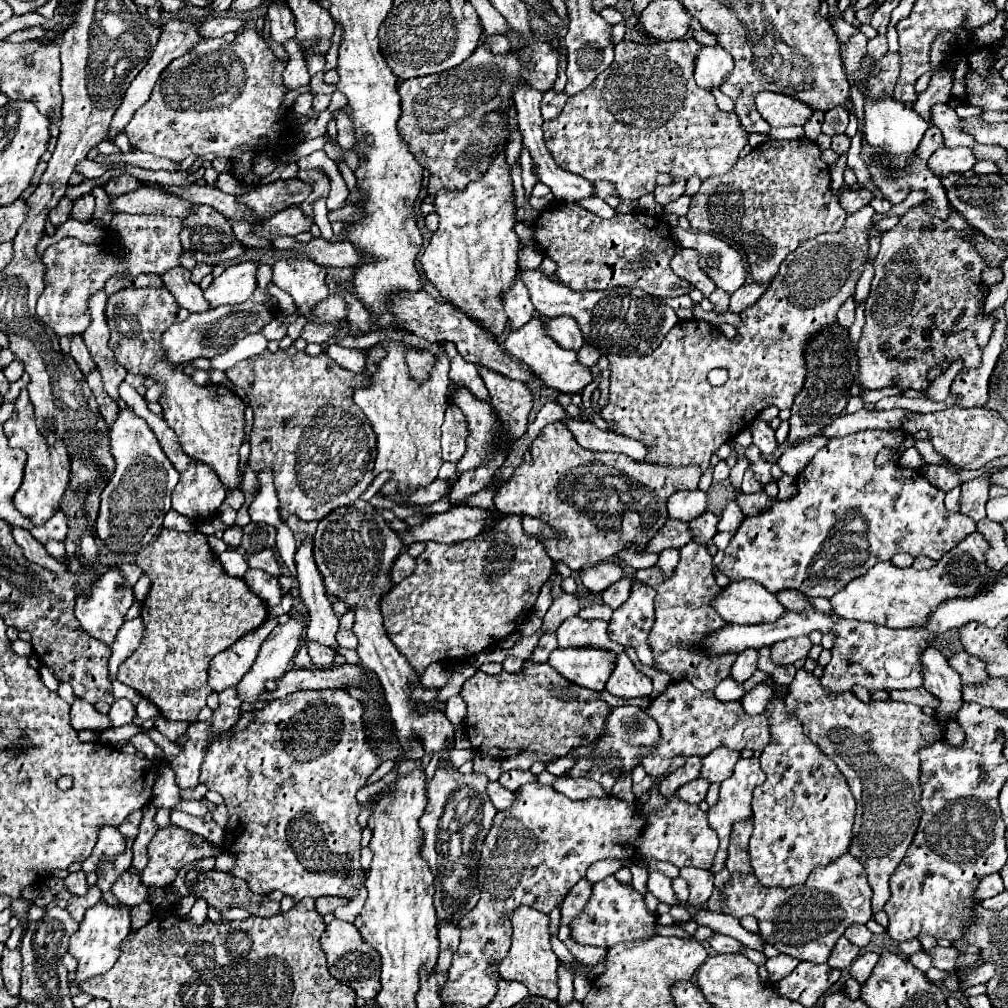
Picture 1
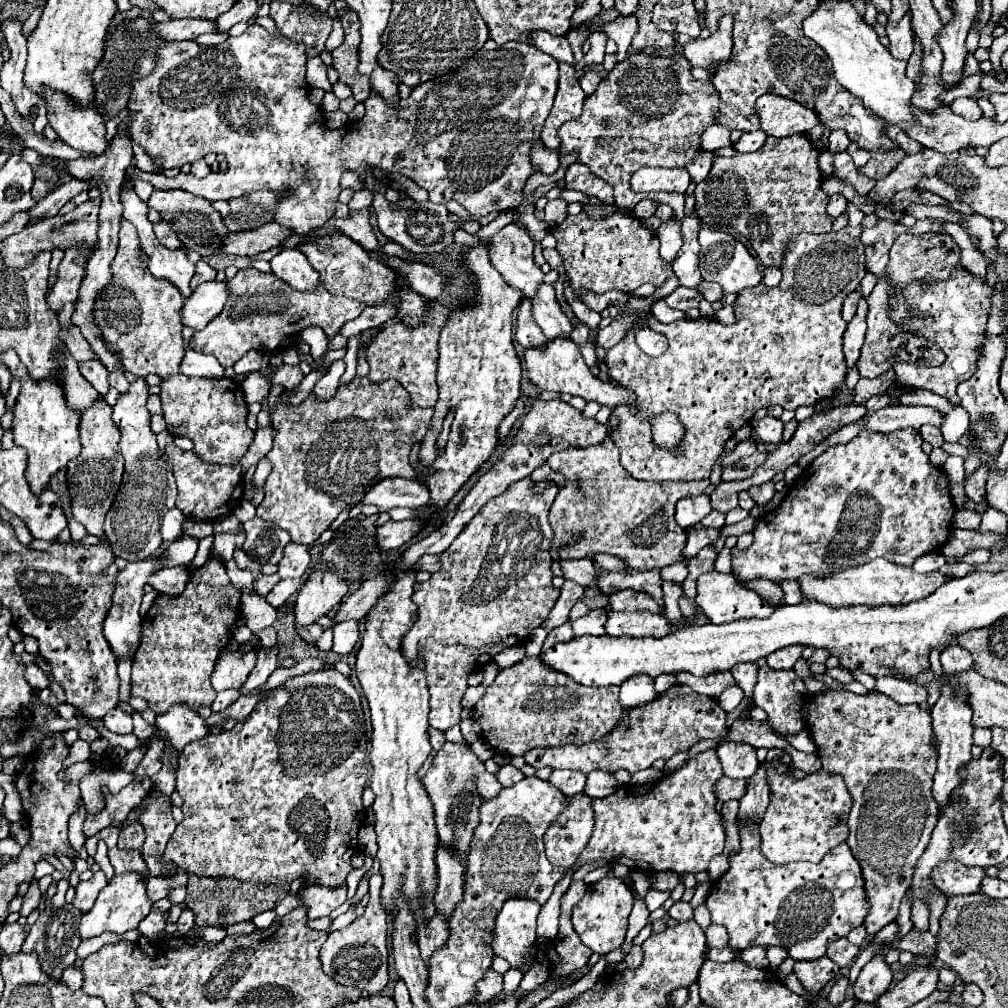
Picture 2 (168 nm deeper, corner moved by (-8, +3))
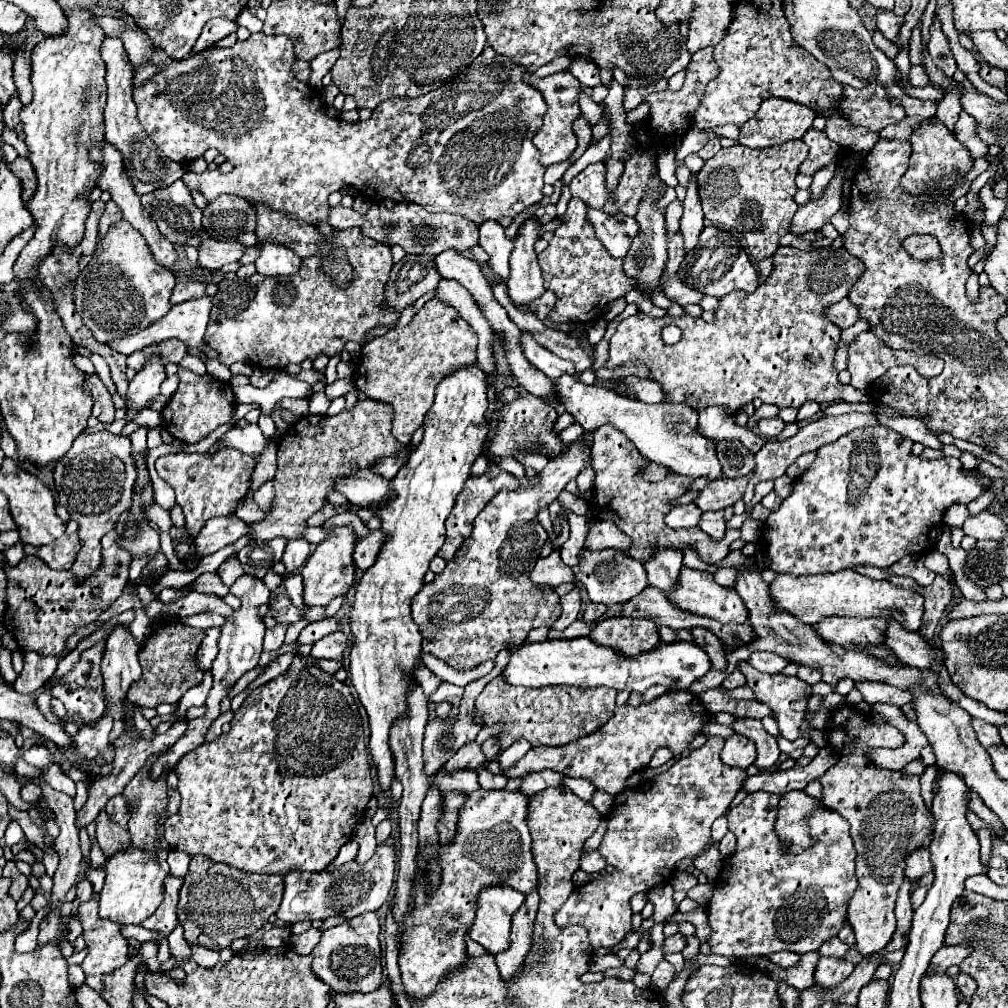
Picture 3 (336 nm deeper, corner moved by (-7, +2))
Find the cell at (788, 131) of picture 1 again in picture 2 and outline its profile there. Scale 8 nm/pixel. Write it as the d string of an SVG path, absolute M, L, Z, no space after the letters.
M755 130L755 132L743 132L741 138L733 144L733 148L735 148L737 152L741 152L741 154L757 152L757 150L763 146L765 138L767 138L765 132L759 132L759 130Z

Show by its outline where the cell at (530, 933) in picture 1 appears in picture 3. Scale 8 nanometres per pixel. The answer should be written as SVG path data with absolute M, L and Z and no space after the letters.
M488 887L478 897L476 921L470 939L478 941L492 955L502 953L510 945L512 913L524 905L524 895L510 887Z

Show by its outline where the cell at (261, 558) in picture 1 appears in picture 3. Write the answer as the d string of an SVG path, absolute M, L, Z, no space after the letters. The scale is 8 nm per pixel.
M306 539L288 541L284 557L282 557L282 563L286 567L286 575L292 575L294 571L298 571L306 563L308 553L310 553L310 543Z

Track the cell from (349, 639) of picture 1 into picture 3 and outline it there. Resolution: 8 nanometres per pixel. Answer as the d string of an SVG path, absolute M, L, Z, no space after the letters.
M336 631L336 633L330 633L330 635L322 637L320 641L316 641L312 647L312 655L322 657L322 659L338 659L340 661L346 647L348 647L348 635L342 631Z

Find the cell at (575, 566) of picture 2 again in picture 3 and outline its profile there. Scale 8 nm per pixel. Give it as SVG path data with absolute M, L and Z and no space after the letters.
M560 551L550 553L546 559L538 559L530 573L532 581L538 585L562 585L562 583L574 583L574 571L562 561Z

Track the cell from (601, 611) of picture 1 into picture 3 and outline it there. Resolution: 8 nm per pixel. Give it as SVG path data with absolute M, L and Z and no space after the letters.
M574 589L572 593L564 595L564 597L562 597L562 615L560 615L560 619L552 625L552 629L562 631L562 629L566 629L568 625L572 625L572 623L576 621L576 615L580 613L580 605L582 605L582 599L580 599L580 595L576 595L576 589Z

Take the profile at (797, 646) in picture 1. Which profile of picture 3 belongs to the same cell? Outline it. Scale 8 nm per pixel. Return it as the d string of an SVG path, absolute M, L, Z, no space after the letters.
M754 651L750 655L750 665L756 667L758 671L764 671L764 673L780 673L790 661L776 655L776 653L768 653L768 651Z

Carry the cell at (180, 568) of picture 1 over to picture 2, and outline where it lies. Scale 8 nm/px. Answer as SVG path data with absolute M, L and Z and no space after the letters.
M207 560L205 566L201 566L199 570L191 566L187 566L187 570L191 572L189 574L191 580L185 592L177 598L159 596L155 604L149 608L147 616L143 618L141 648L137 650L137 656L133 658L131 694L143 698L149 704L149 708L155 710L157 714L165 714L173 704L187 704L193 710L213 704L217 692L213 692L209 678L221 650L229 644L239 620L241 592L229 582L223 564L213 564L213 560Z

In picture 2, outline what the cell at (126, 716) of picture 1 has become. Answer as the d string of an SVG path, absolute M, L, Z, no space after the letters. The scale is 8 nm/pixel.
M113 708L113 712L107 712L103 718L103 724L113 734L131 734L133 732L131 716L123 712L121 708Z

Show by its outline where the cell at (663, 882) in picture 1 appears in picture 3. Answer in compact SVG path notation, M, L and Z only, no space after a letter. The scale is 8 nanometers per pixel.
M752 793L748 795L738 807L728 811L728 829L736 835L738 847L714 883L712 899L706 905L706 913L710 919L712 935L708 939L712 953L724 957L748 957L748 955L762 955L768 957L774 951L794 951L794 953L808 953L818 951L820 945L836 937L838 931L848 921L848 901L852 893L856 893L858 881L854 875L854 859L856 851L852 845L852 837L848 833L848 821L830 809L818 809L808 825L810 835L818 837L818 843L802 855L782 855L778 847L778 839L774 833L774 819L776 819L776 805L780 795L774 793Z

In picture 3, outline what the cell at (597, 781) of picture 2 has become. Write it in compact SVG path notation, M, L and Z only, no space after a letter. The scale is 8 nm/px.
M566 779L564 781L564 787L568 787L568 789L572 789L578 797L582 797L582 799L592 799L594 797L594 793L598 791L588 779Z

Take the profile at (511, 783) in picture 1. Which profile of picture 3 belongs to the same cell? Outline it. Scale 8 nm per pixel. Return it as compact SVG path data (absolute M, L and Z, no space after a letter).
M480 769L478 771L478 779L480 779L480 785L484 789L504 789L506 783L508 783L508 779L502 773L496 775L496 773L488 771L488 769Z

